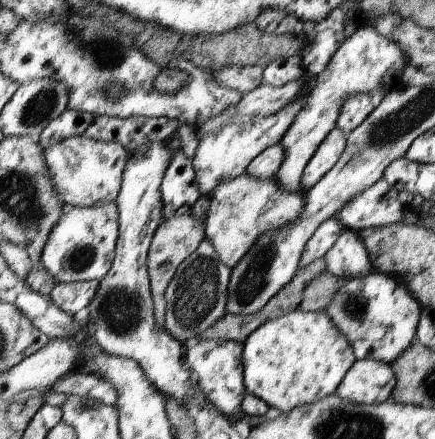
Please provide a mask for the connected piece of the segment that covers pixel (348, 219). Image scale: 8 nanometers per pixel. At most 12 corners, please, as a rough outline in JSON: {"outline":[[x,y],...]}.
{"outline":[[382,178],[335,217],[356,231],[402,222],[406,206]]}

